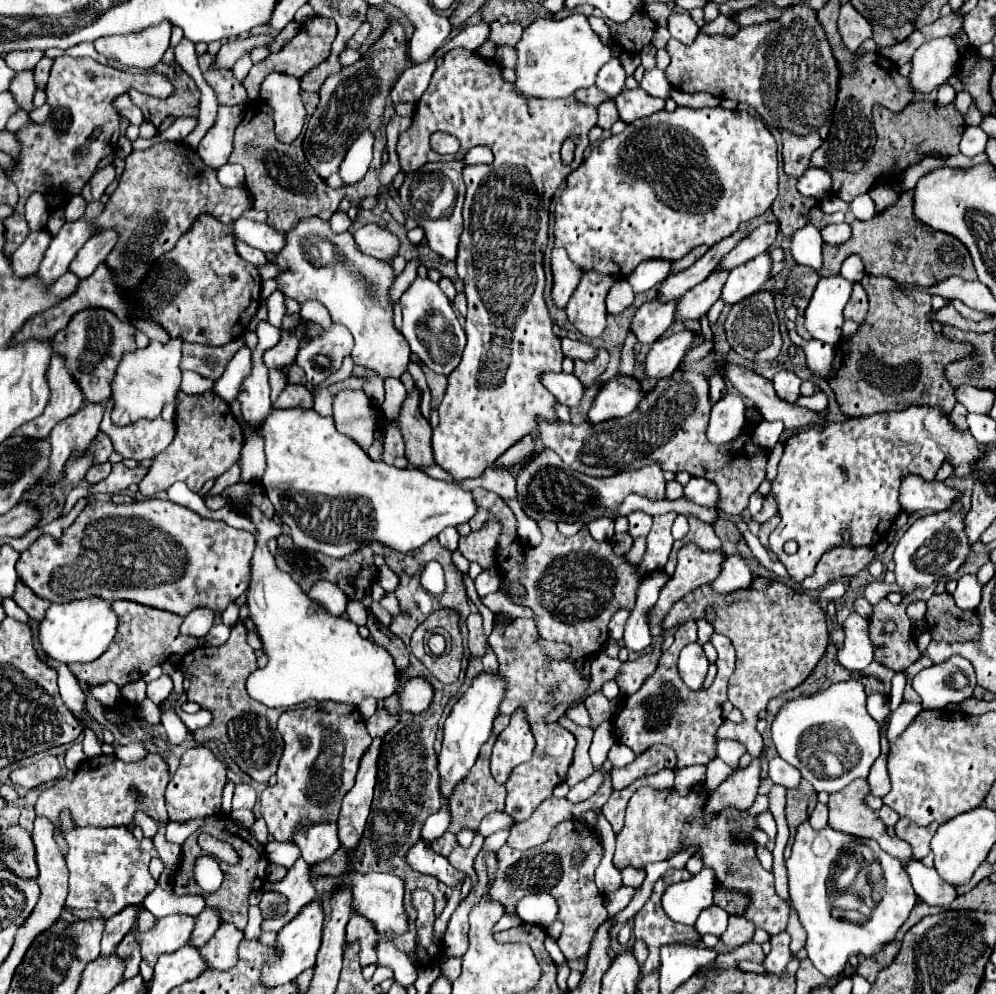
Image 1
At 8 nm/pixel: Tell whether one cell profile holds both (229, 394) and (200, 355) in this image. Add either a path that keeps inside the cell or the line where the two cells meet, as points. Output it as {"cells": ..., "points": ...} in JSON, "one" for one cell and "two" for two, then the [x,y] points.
{"cells":"two","points":[[215,381],[222,377],[228,362],[245,345]]}

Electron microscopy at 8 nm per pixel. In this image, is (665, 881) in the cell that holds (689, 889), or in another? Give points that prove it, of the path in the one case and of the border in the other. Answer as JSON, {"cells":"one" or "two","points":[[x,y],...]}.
{"cells":"two","points":[[693,875],[690,880],[684,880],[683,882],[668,886],[661,899],[661,907],[674,922],[685,924],[686,926],[695,926]]}

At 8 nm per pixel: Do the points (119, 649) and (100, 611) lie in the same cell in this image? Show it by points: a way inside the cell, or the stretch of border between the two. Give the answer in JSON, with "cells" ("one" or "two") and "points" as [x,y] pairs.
{"cells":"two","points":[[68,665],[93,662],[104,654],[115,640],[116,632],[119,630],[119,616],[113,607],[113,601]]}

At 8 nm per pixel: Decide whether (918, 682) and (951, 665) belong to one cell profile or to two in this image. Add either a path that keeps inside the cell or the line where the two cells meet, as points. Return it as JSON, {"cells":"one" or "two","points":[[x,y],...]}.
{"cells":"one","points":[[934,678]]}

